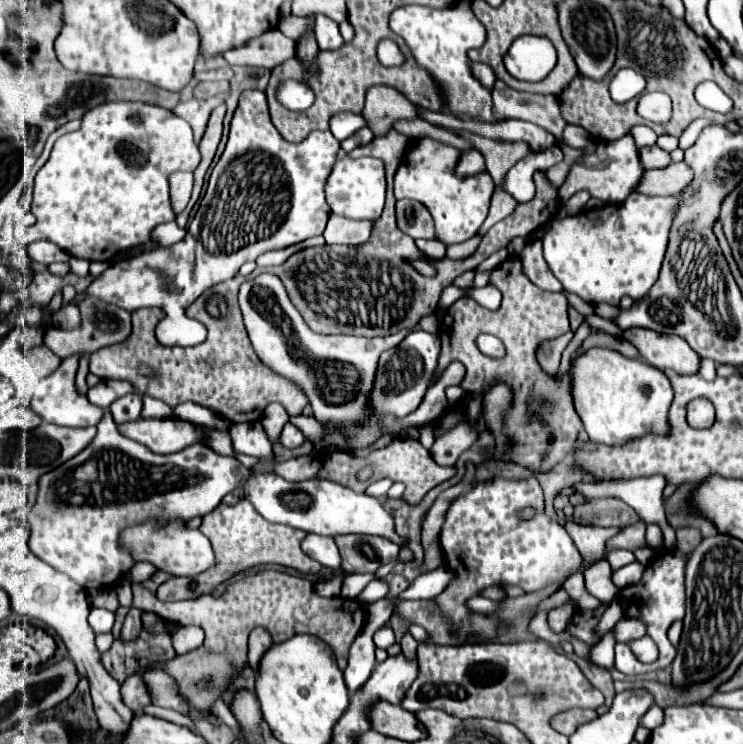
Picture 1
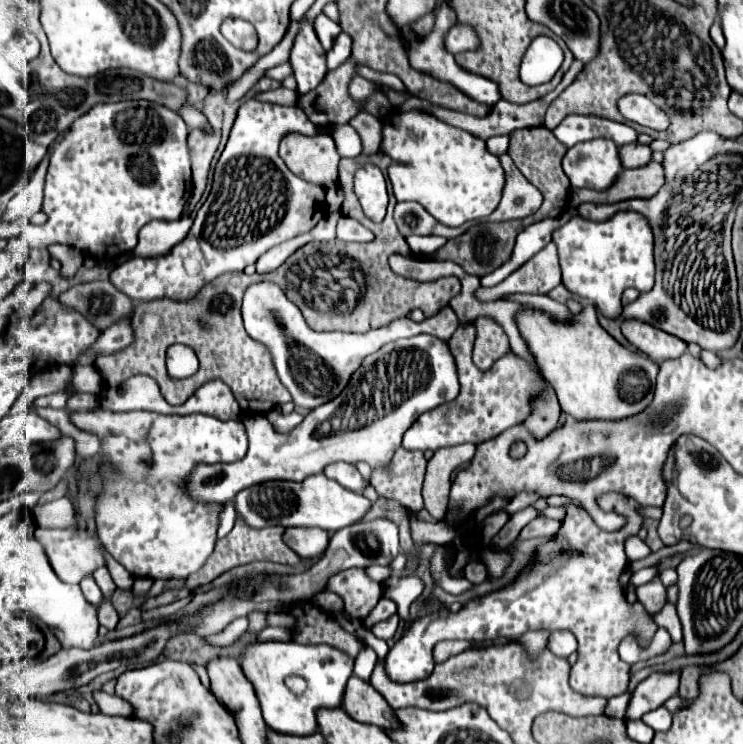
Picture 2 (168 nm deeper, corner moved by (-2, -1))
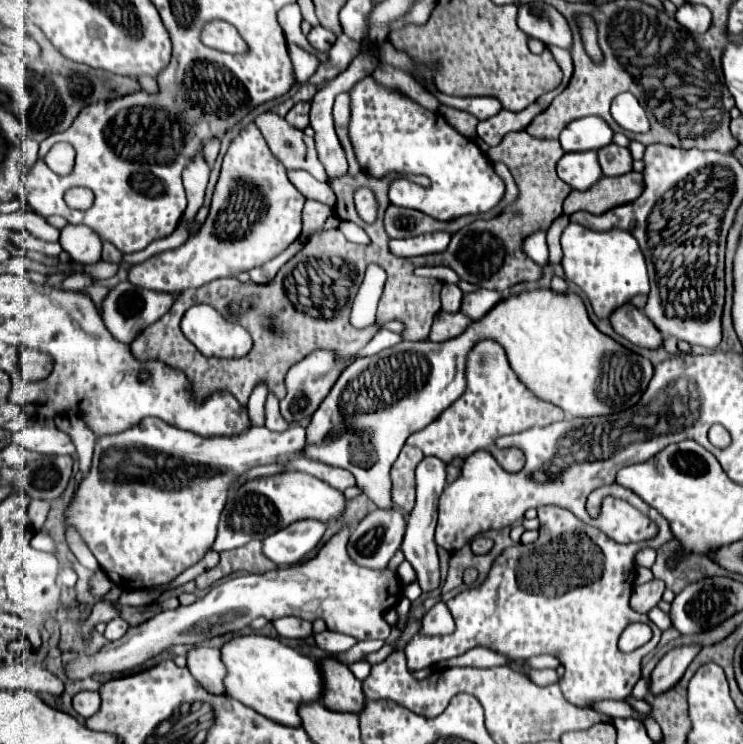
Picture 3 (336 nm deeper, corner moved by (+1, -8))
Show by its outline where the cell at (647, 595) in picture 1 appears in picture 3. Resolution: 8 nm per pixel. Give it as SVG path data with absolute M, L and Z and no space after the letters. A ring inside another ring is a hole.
M645 623L630 624L620 635L618 647L629 653L646 644L652 638L652 630Z

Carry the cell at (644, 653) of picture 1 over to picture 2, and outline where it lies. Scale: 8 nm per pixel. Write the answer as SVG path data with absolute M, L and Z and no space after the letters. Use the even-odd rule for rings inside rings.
M611 494L611 512L625 514L627 524L621 530L603 532L603 530L599 530L599 526L591 520L591 516L585 510L581 510L577 506L567 506L567 516L563 520L561 530L557 532L557 538L553 542L539 546L535 562L531 564L531 568L521 572L521 576L515 580L515 584L511 584L499 592L493 592L489 596L471 600L459 612L441 610L441 612L429 614L421 620L415 620L411 624L411 628L405 632L405 636L401 640L397 640L395 646L389 650L389 654L385 658L385 674L393 682L415 682L417 678L427 678L435 666L431 650L439 640L487 640L487 638L497 638L497 636L517 638L529 630L547 628L547 630L569 630L575 634L575 638L579 642L579 648L577 648L579 660L571 668L571 688L573 690L589 694L589 696L603 696L603 698L611 698L611 696L627 692L629 666L619 660L617 646L621 644L623 638L627 638L631 634L637 636L641 646L647 646L657 630L651 616L645 612L645 608L639 602L629 604L619 586L619 574L629 564L629 560L623 552L623 542L625 542L625 538L637 534L641 528L641 522L643 522L643 518L637 514L635 508L637 508L635 500L619 496L619 494ZM599 672L615 672L615 678L599 678Z

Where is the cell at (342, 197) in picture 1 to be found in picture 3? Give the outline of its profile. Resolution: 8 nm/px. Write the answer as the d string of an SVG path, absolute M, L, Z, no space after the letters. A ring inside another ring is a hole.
M358 189L356 191L356 209L366 223L372 223L376 219L378 205L376 205L374 193L370 189Z

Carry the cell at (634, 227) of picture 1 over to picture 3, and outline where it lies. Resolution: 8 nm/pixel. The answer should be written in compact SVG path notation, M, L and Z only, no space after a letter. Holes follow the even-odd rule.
M570 223L562 233L562 249L564 249L562 267L566 279L574 281L588 295L594 313L602 319L608 319L608 315L616 307L630 301L634 295L650 291L644 255L636 239L628 231L610 229L604 233L596 233L584 229L582 225Z

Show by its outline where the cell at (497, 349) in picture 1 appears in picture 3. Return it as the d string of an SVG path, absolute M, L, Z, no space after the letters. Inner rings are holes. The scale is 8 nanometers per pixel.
M480 341L468 355L466 369L468 387L464 395L454 401L438 419L434 419L428 427L412 433L408 437L408 445L422 449L424 455L436 455L444 463L484 449L494 453L494 441L502 435L512 435L526 431L530 427L544 427L554 421L564 419L564 411L552 403L540 401L510 369L504 349L494 341Z

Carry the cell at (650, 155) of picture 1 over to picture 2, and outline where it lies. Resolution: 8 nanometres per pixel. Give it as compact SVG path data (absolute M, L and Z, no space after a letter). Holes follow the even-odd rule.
M637 142L619 148L619 154L621 154L623 168L641 168L641 166L647 166L651 162L651 156L653 156L649 146L643 146L643 144L637 144Z

